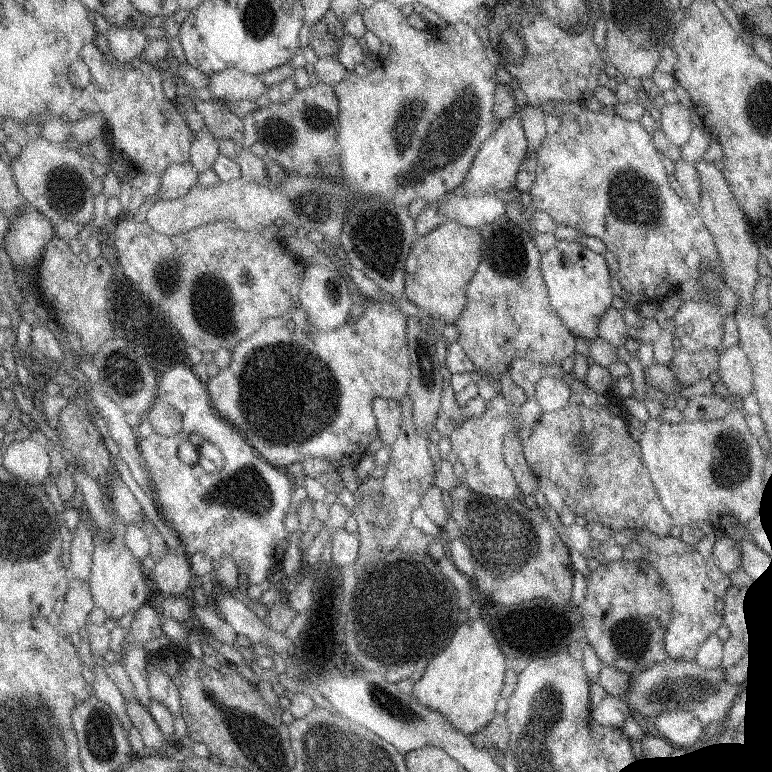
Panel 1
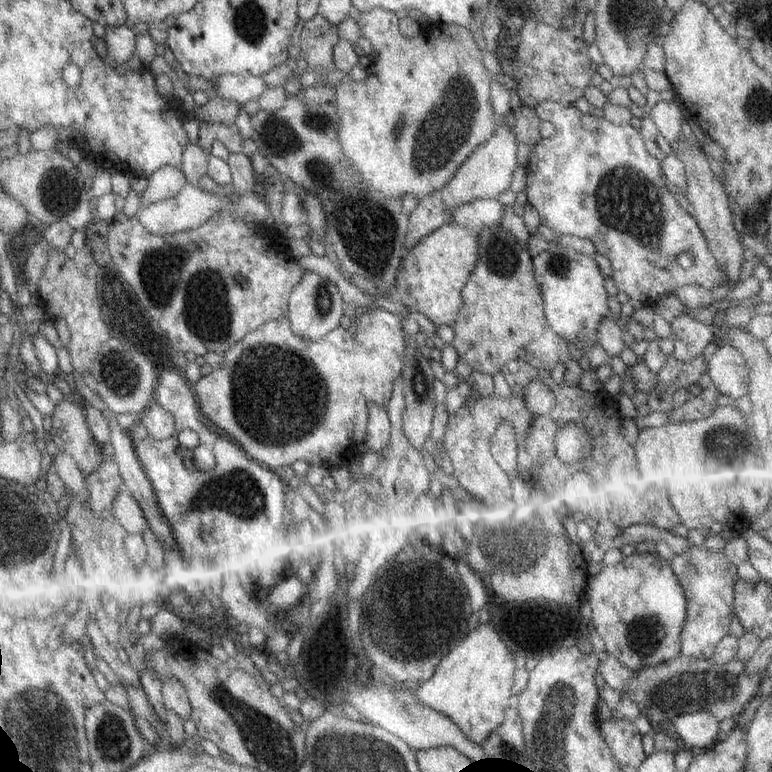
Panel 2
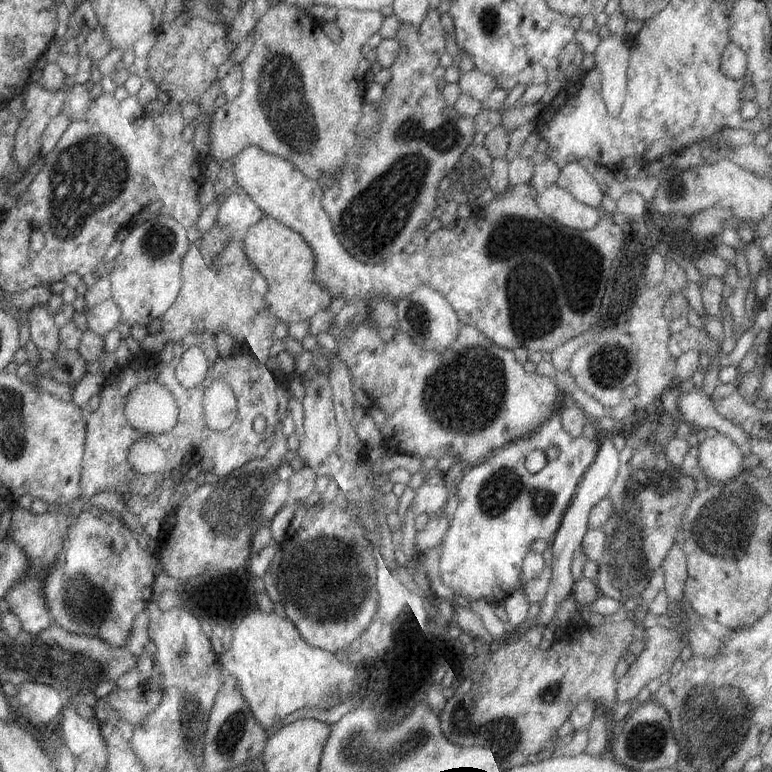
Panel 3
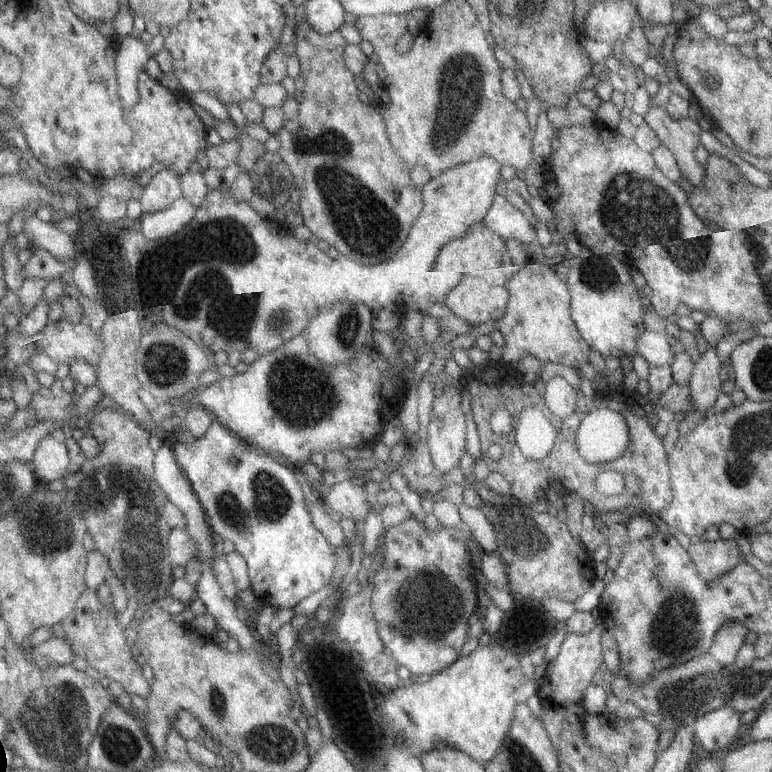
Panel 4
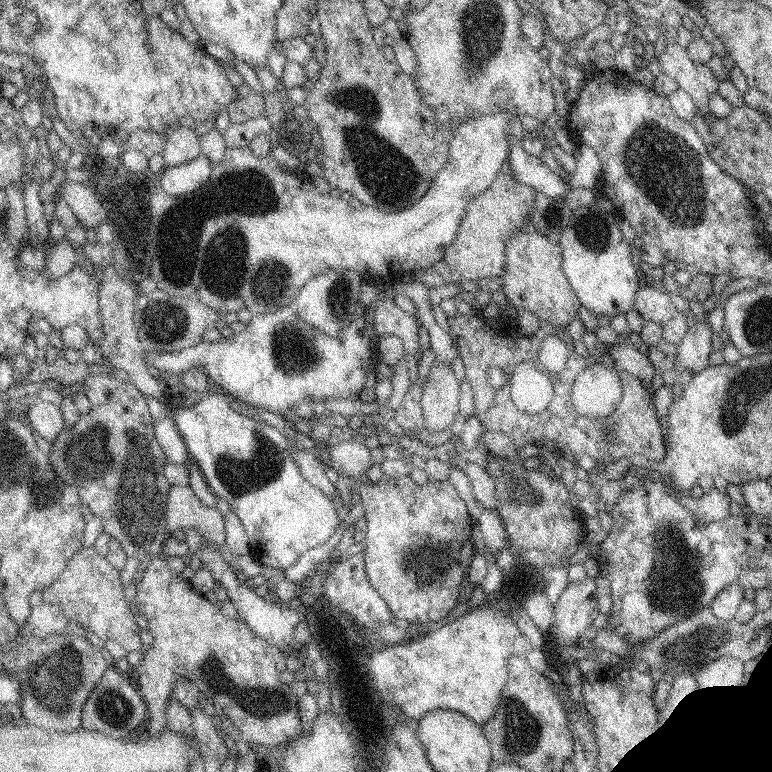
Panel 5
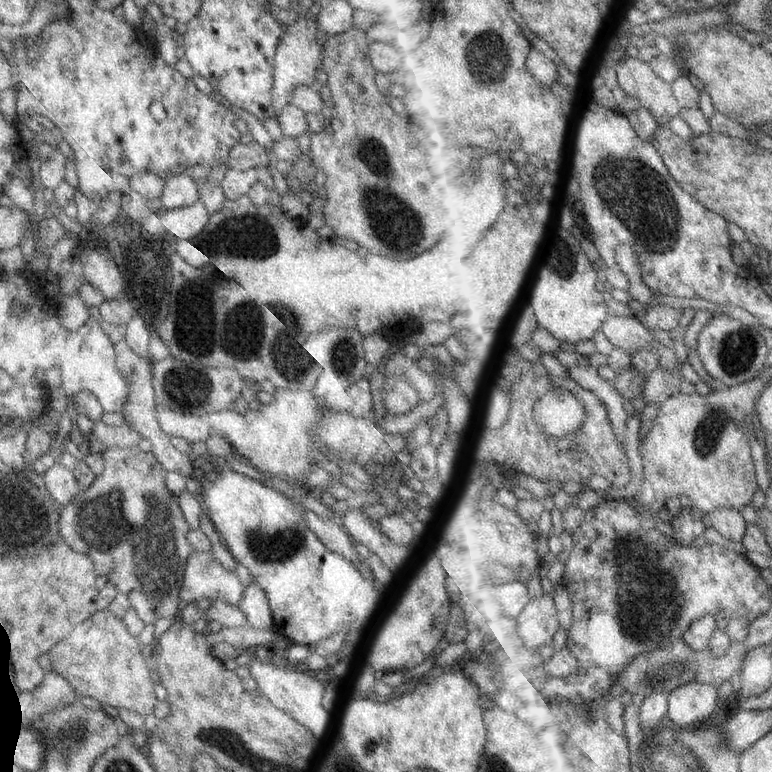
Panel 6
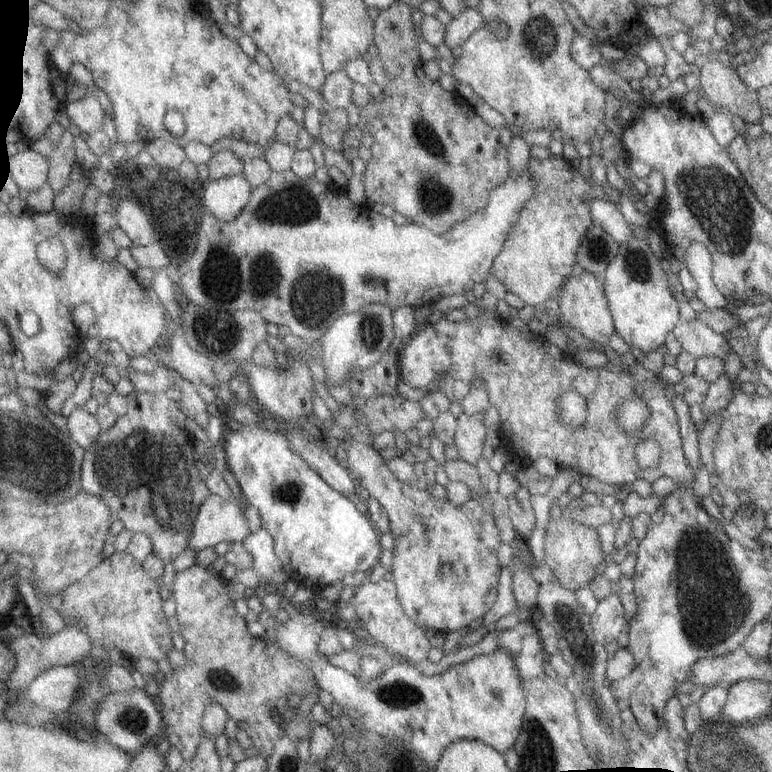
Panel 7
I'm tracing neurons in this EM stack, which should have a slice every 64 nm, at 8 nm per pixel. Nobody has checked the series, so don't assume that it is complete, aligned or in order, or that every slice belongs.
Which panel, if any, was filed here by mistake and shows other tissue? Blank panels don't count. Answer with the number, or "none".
none

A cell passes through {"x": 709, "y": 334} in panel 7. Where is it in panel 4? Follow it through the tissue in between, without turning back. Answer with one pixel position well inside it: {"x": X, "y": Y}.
{"x": 656, "y": 347}

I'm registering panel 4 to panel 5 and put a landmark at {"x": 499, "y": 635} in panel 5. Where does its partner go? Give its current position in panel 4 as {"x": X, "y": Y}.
{"x": 503, "y": 679}

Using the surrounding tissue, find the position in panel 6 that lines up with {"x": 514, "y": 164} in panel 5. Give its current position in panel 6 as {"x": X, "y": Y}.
{"x": 519, "y": 202}

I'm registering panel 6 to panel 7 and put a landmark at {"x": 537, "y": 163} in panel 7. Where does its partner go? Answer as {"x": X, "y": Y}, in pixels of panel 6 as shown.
{"x": 498, "y": 178}

